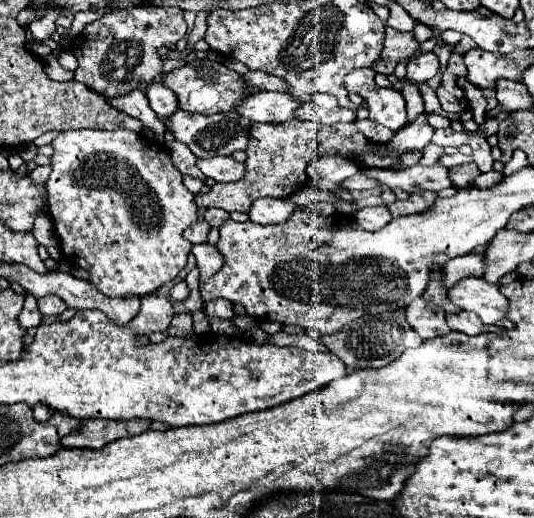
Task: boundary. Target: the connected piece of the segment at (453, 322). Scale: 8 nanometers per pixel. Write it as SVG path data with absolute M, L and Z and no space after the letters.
M465 310L457 314L447 314L447 324L451 330L459 330L469 336L477 336L483 332L501 332L499 326L487 326L479 320L479 316L475 316L473 312L465 312Z

